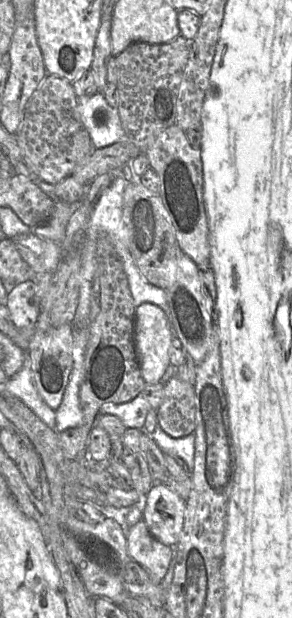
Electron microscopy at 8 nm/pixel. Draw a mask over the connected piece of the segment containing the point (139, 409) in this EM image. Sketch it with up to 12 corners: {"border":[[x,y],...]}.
{"border":[[139,394],[106,403],[100,414],[118,417],[127,429],[143,429],[151,406]]}

